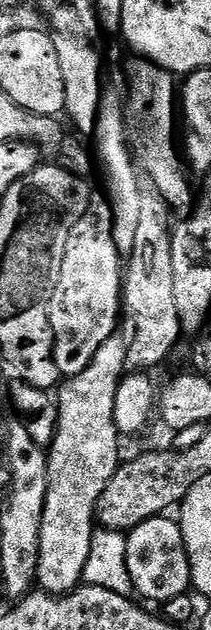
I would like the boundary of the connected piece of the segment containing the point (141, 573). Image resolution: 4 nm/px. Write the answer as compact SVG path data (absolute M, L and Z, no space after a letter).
M164 514L152 516L127 533L126 566L135 594L144 600L167 602L185 595L192 588L192 571L182 530L175 519L168 518Z

